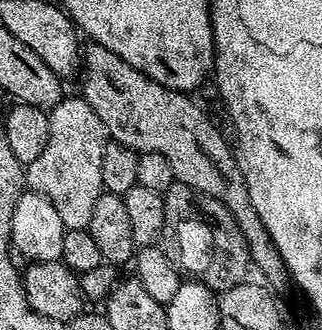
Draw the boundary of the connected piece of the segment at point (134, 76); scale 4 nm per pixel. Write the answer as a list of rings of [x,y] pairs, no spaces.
[[[96,42],[88,43],[81,52],[81,72],[83,68],[83,99],[93,106],[97,118],[105,126],[108,137],[114,143],[123,144],[126,148],[135,149],[136,153],[156,152],[165,154],[169,166],[173,170],[175,180],[180,184],[188,184],[197,192],[203,192],[214,200],[220,200],[230,210],[231,216],[237,222],[237,226],[243,235],[243,241],[247,244],[249,260],[255,264],[271,280],[279,280],[285,276],[283,259],[275,248],[275,244],[269,238],[269,230],[261,222],[257,210],[253,210],[249,190],[245,186],[245,178],[241,174],[238,162],[235,161],[235,153],[232,145],[219,133],[219,128],[191,101],[192,97],[186,92],[174,92],[163,84],[158,84],[153,78],[149,78],[141,70],[129,66],[129,62],[122,60],[113,50]]]

